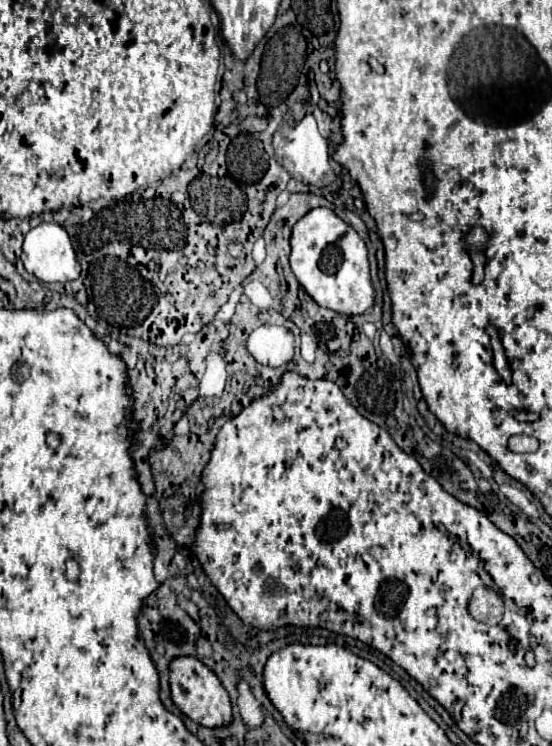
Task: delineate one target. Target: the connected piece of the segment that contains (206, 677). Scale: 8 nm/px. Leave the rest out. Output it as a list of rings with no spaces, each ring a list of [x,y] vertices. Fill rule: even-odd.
[[[180,657],[178,661],[174,661],[174,665],[170,665],[170,689],[176,707],[192,721],[210,729],[226,727],[232,723],[232,703],[224,685],[196,657]]]

